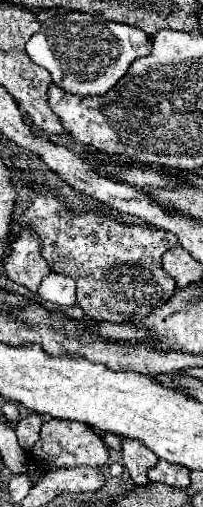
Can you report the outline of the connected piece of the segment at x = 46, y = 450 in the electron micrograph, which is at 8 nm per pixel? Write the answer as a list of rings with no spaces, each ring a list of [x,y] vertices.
[[[46,420],[42,424],[40,440],[32,448],[30,456],[46,468],[70,468],[70,466],[102,466],[108,462],[110,452],[104,440],[86,424],[66,420]]]

